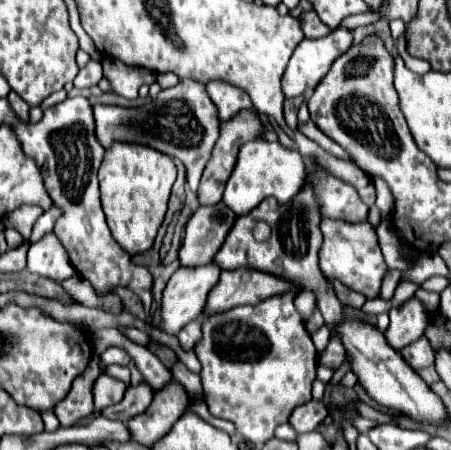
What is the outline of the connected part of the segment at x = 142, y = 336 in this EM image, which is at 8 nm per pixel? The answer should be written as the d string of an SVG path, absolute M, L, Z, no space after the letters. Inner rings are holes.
M123 327L123 328L119 328L120 332L123 335L126 335L126 337L128 337L128 339L130 339L131 341L134 341L135 343L147 346L147 344L149 343L149 336L146 335L145 332L136 329L136 328L129 328L129 327Z

